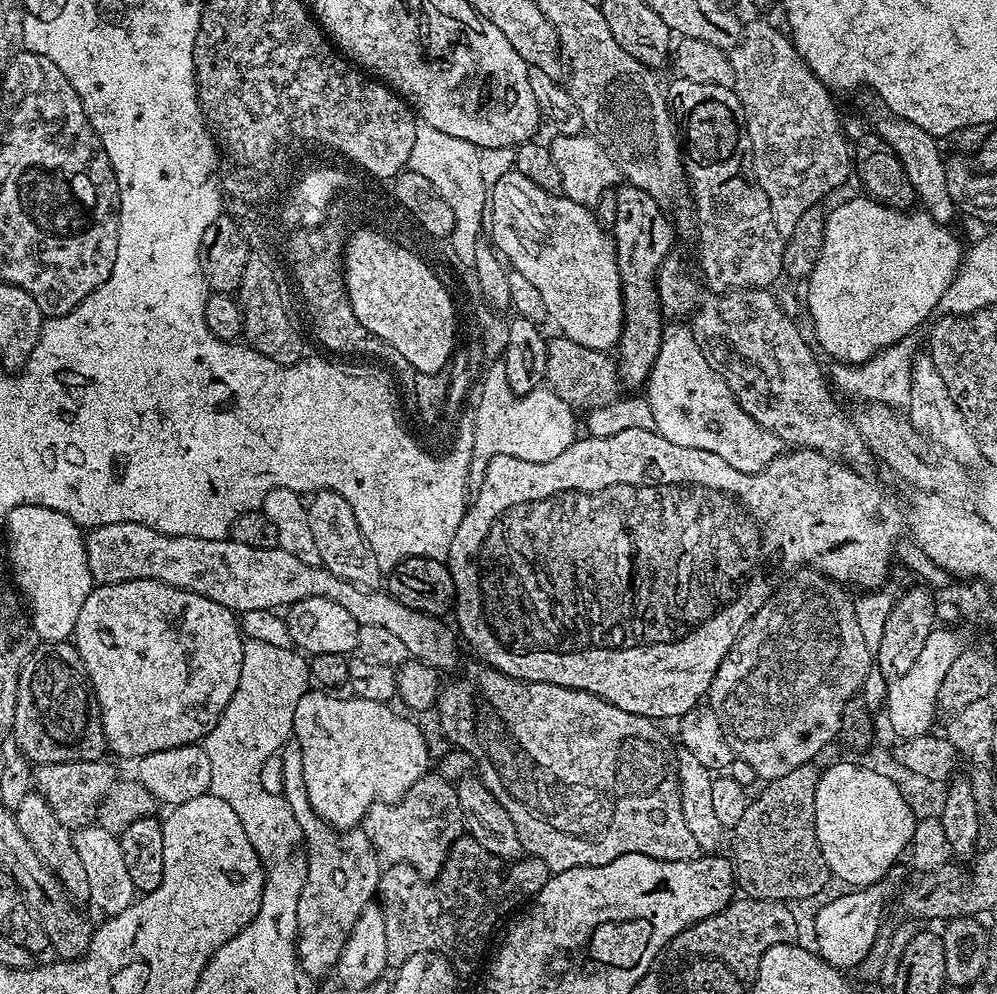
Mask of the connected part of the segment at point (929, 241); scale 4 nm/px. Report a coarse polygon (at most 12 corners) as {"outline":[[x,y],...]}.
{"outline":[[860,194],[807,277],[815,343],[865,364],[940,307],[960,240]]}

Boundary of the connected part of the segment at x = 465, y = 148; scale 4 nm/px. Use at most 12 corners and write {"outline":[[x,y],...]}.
{"outline":[[420,122],[408,168],[452,200],[455,247],[482,232],[479,151]]}

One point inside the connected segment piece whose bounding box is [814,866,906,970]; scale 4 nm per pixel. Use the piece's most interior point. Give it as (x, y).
(845, 938)

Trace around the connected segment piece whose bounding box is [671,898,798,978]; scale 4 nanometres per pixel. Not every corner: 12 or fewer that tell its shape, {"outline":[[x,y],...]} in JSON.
{"outline":[[733,899],[672,939],[692,958],[755,977],[795,944],[787,903]]}

